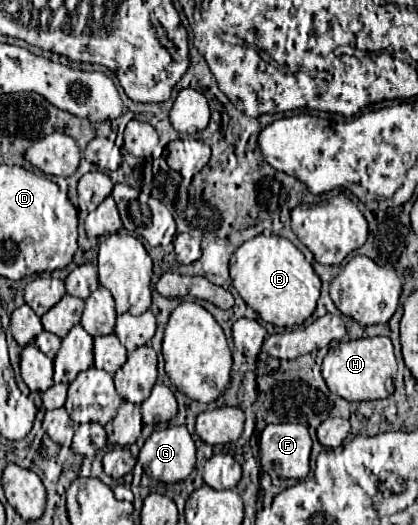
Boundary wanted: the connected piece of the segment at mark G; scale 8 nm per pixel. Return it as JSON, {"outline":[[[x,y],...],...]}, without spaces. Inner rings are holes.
{"outline":[[[184,425],[154,431],[140,449],[138,463],[150,479],[184,481],[196,465],[196,447]]]}

